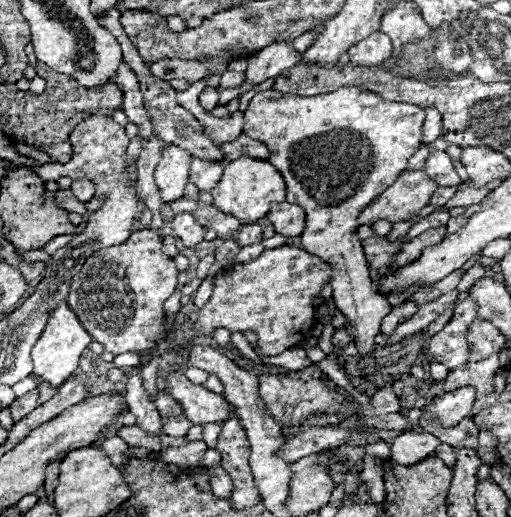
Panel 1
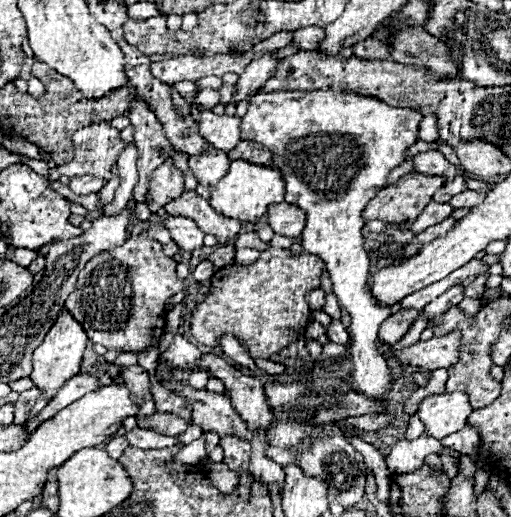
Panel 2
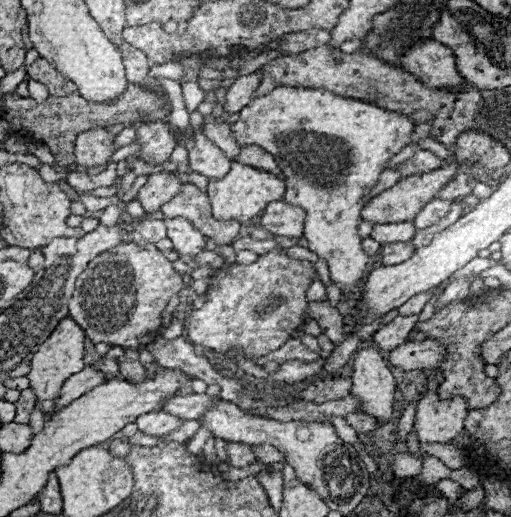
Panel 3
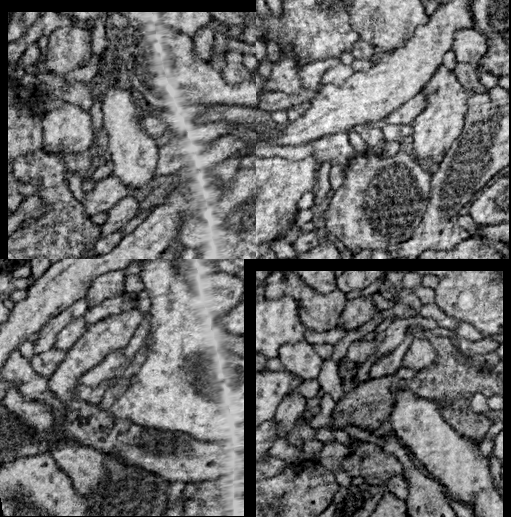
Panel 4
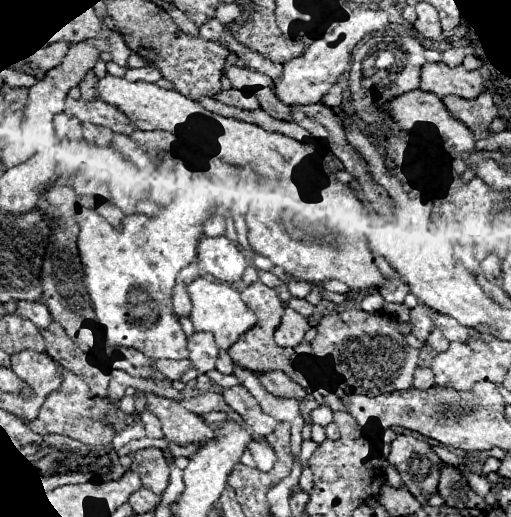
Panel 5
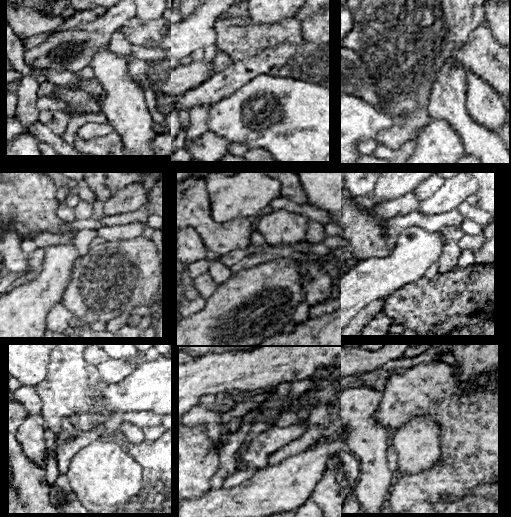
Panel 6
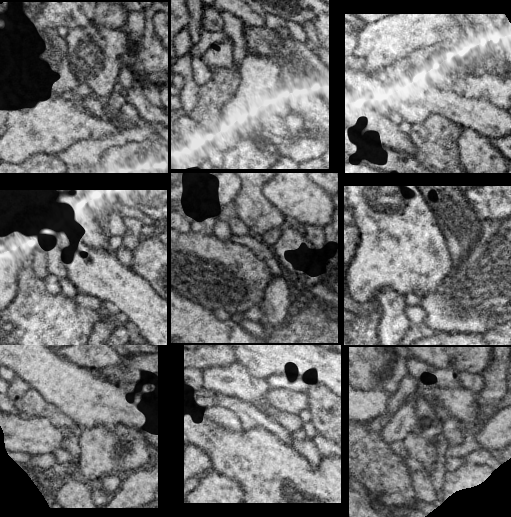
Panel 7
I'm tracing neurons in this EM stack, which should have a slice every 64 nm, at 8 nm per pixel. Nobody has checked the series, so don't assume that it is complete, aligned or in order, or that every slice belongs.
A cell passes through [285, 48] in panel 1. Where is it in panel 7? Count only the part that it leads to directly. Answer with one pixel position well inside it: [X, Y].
[302, 150]

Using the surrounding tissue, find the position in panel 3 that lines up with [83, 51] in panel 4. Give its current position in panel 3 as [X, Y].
[411, 503]

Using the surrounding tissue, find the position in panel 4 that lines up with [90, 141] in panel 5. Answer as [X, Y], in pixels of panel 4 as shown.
[68, 350]

